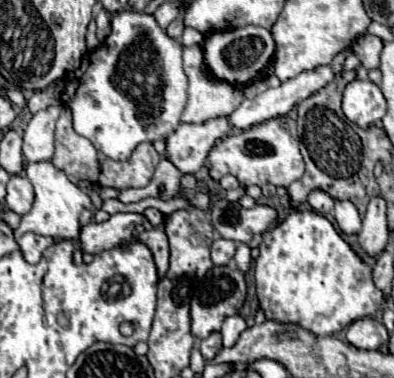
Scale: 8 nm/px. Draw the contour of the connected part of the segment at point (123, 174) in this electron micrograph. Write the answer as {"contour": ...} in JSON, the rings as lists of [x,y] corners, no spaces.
{"contour":[[[151,143],[137,145],[127,161],[111,161],[109,157],[101,157],[101,187],[127,189],[127,187],[145,187],[153,177],[157,167],[157,151]]]}

